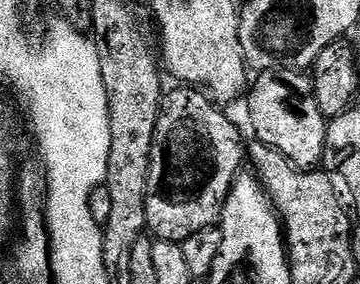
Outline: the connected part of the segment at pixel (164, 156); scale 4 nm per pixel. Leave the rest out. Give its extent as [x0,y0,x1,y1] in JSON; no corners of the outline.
[146,88,244,243]

